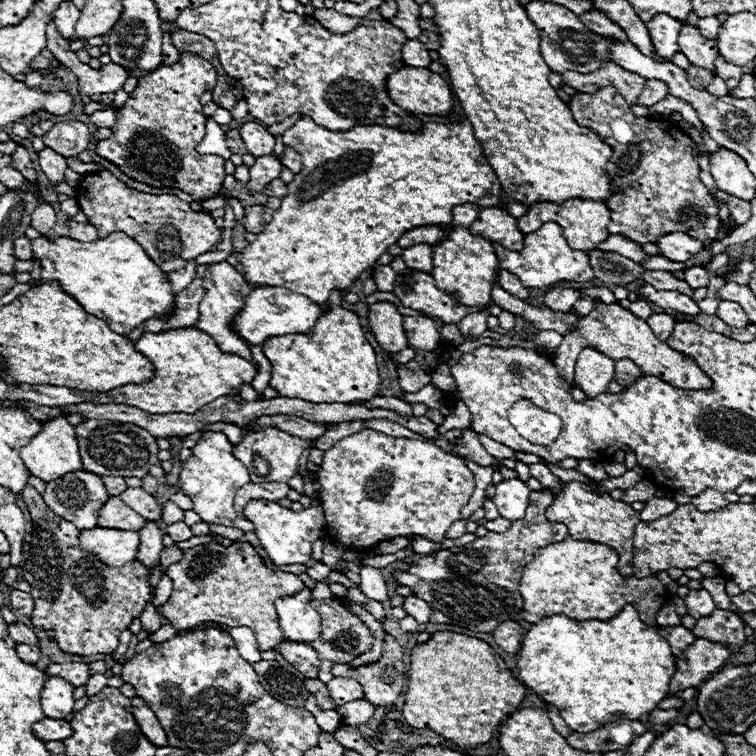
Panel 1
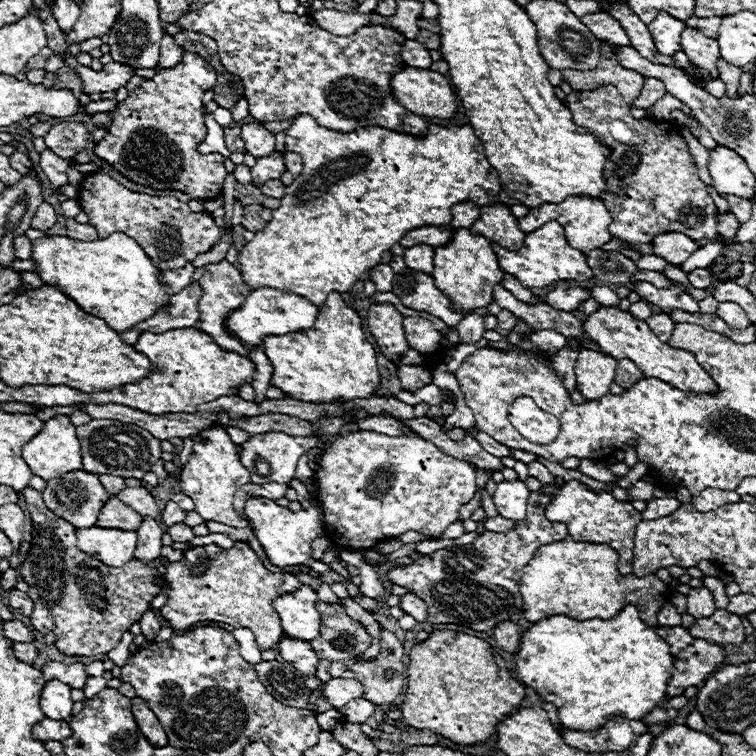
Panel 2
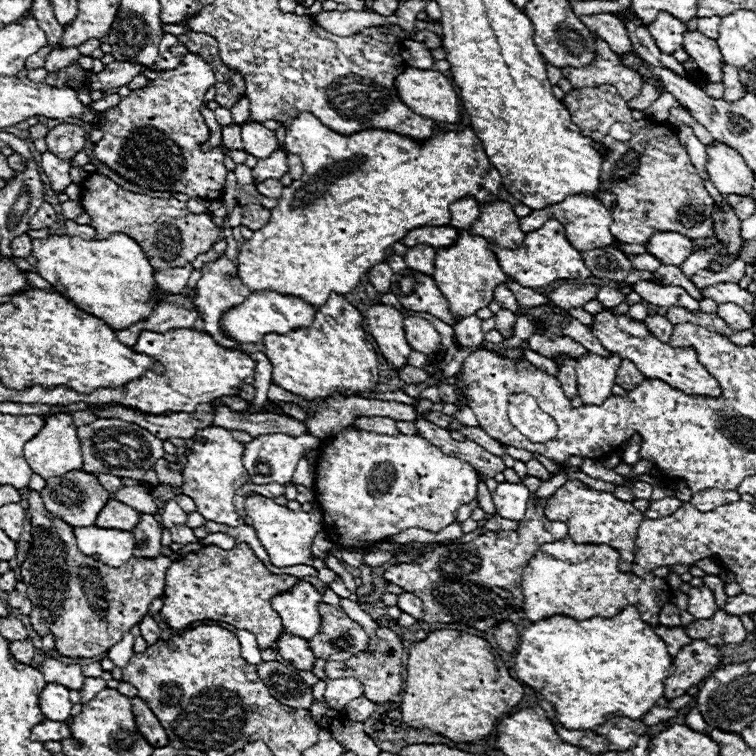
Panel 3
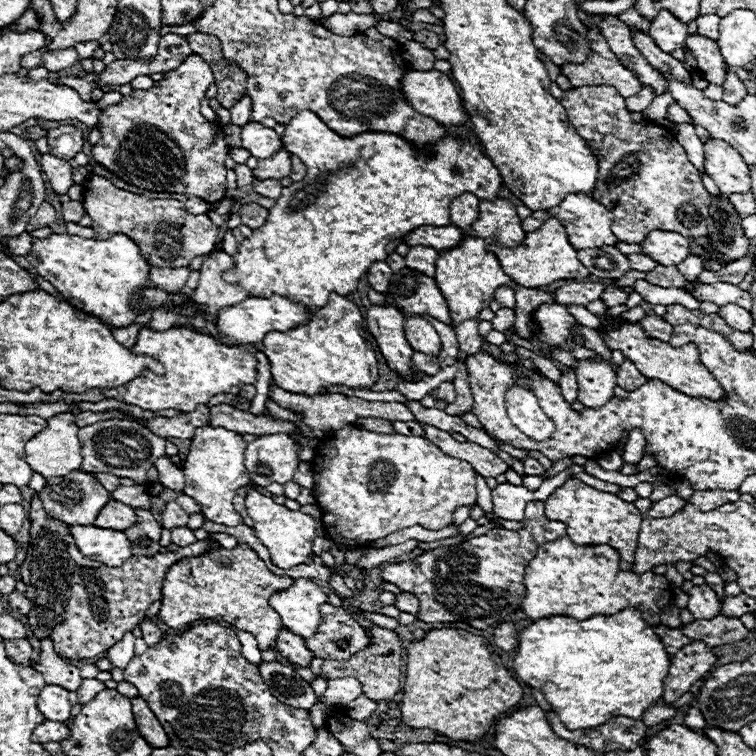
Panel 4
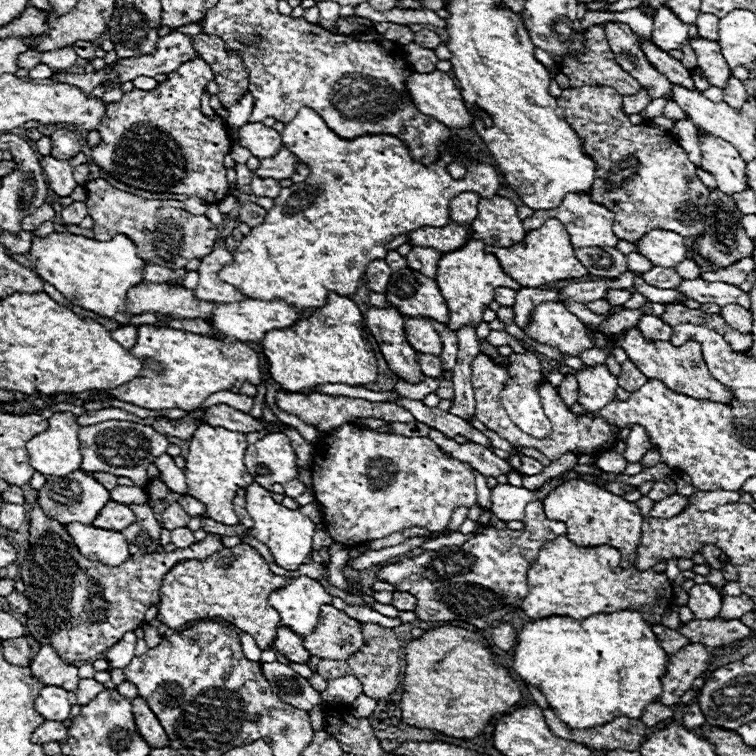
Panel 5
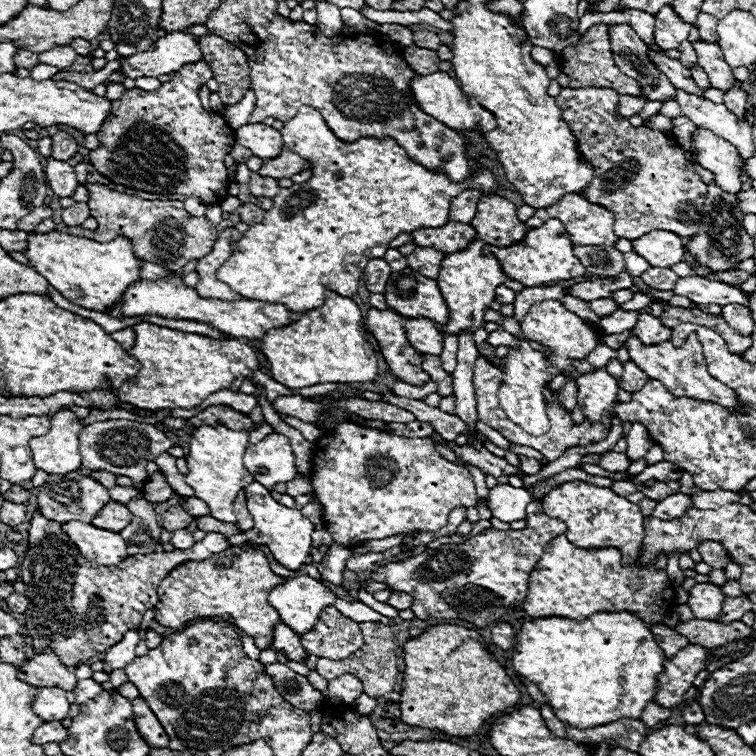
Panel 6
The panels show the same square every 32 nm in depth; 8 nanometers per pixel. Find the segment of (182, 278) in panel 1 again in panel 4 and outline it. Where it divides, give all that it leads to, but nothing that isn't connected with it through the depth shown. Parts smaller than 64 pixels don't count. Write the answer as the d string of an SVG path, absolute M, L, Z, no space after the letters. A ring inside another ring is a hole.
M152 266L150 280L168 292L178 292L184 288L190 272L192 270L188 266L184 266L184 268L154 268Z

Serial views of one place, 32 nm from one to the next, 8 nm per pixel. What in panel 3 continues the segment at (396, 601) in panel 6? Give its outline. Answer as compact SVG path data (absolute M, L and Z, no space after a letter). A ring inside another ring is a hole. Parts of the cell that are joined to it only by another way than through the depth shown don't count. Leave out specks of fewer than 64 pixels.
M404 592L398 596L398 608L410 616L414 616L416 620L422 620L422 614L424 614L424 608L422 608L422 602L418 600L418 596L412 596L410 592Z

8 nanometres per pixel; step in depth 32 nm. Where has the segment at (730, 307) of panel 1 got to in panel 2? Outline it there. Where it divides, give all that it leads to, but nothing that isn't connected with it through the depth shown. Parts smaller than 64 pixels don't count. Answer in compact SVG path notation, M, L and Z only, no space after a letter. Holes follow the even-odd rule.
M720 302L718 312L716 312L730 328L748 328L752 322L748 320L746 312L734 304L734 302Z

